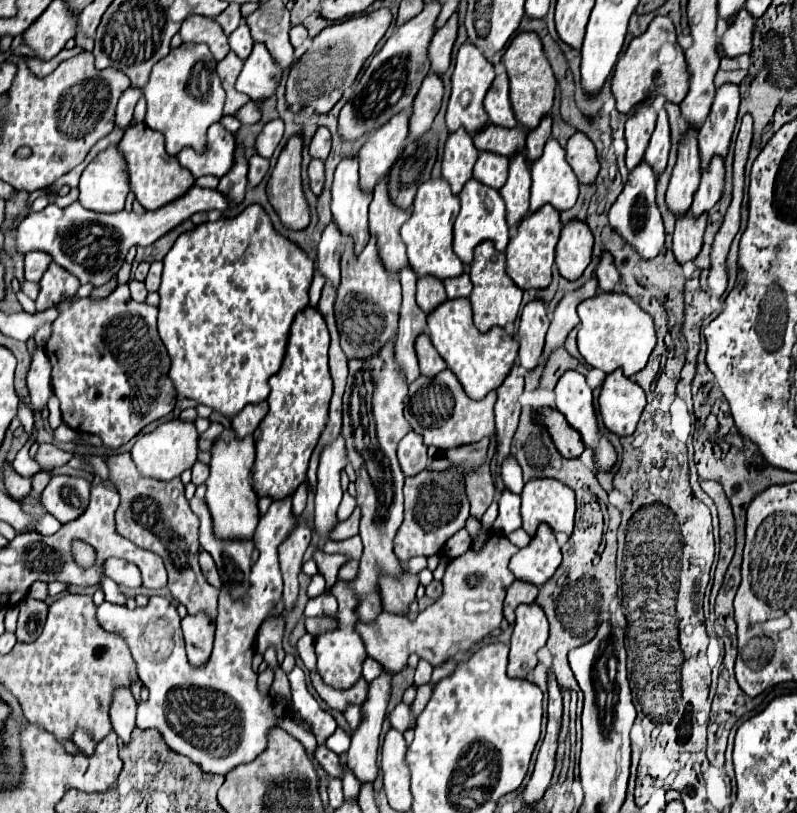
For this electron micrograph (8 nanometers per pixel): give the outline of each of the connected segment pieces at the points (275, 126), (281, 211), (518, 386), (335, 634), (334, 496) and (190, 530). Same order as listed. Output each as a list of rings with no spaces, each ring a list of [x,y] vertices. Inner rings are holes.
[[[281,119],[269,121],[261,131],[261,145],[259,143],[255,145],[255,153],[263,155],[265,159],[271,159],[271,155],[273,155],[275,147],[279,145],[281,137],[283,137],[283,121]]]
[[[293,135],[287,145],[283,147],[279,159],[277,159],[277,165],[267,181],[267,197],[269,197],[269,203],[271,207],[275,209],[275,213],[279,215],[281,223],[291,229],[291,231],[301,231],[309,225],[309,203],[303,195],[303,189],[301,189],[301,151],[303,151],[303,137],[301,135]]]
[[[517,365],[509,373],[509,377],[503,381],[503,385],[497,389],[497,403],[495,403],[495,431],[497,431],[497,481],[495,489],[499,493],[505,491],[505,485],[499,475],[499,465],[509,457],[509,445],[513,439],[513,433],[519,423],[521,415],[521,403],[519,395],[523,393],[523,377],[517,375]]]
[[[337,579],[337,583],[331,587],[331,593],[335,595],[335,599],[339,603],[339,611],[333,615],[333,619],[337,621],[337,629],[325,631],[315,637],[317,671],[325,685],[331,685],[333,689],[347,689],[359,681],[361,665],[367,659],[367,653],[365,653],[365,645],[363,645],[359,633],[355,631],[355,623],[359,621],[359,615],[355,613],[355,595],[351,595],[351,591],[347,591],[347,587],[343,587],[343,579]]]
[[[343,437],[327,443],[319,457],[317,489],[315,489],[315,531],[323,537],[335,529],[335,511],[341,503],[341,471],[347,465],[347,451]]]
[[[129,453],[123,455],[113,455],[107,459],[109,471],[111,471],[111,483],[117,487],[121,495],[121,505],[115,513],[115,523],[119,535],[127,537],[135,545],[149,549],[157,553],[165,569],[169,573],[169,591],[173,597],[187,607],[189,615],[197,615],[205,611],[213,619],[217,617],[217,595],[219,589],[207,583],[201,567],[199,567],[199,541],[197,541],[197,527],[199,519],[195,513],[189,509],[189,503],[183,495],[183,483],[179,477],[171,481],[155,481],[155,479],[145,479]]]

